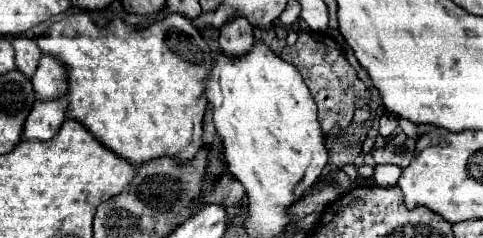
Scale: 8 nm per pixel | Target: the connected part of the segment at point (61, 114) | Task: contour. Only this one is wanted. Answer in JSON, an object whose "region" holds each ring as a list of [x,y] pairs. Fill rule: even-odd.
{"region":[[[64,98],[56,102],[34,102],[22,130],[22,140],[50,140],[66,120]]]}

